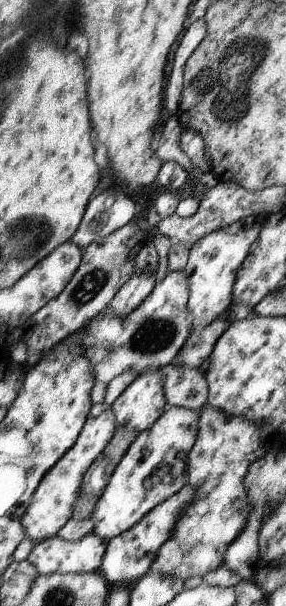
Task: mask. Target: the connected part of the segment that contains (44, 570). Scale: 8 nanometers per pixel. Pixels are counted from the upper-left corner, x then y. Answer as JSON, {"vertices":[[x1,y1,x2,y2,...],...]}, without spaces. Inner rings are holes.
{"vertices":[[95,534,75,541,55,535,39,542,27,560,35,564,39,575,101,572,105,544]]}

